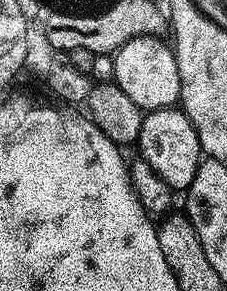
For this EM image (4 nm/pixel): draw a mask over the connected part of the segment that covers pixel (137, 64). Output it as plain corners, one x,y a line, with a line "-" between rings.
160,35
131,38
116,52
112,53
114,60
114,78
112,83
117,84
119,90
123,90
123,94
127,94
127,98
131,98
131,102
135,102
135,106
150,112
160,108
172,108
181,98
181,83
179,82
177,59
172,47
166,41
164,44
161,39

